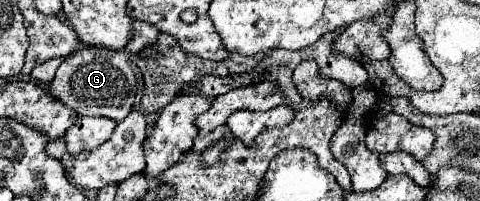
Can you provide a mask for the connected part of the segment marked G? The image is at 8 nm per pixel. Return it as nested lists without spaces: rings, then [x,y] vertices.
[[[85,47],[69,55],[57,69],[49,93],[75,109],[79,115],[105,115],[113,121],[123,121],[135,101],[137,79],[129,63],[129,51],[113,51],[105,47]]]

